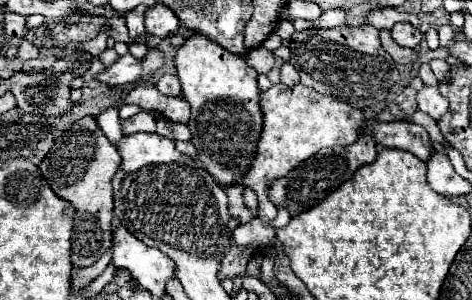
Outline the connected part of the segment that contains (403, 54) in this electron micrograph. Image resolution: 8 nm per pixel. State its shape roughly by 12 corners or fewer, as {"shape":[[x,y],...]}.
{"shape":[[382,33],[382,47],[396,63],[410,65],[418,59],[418,49],[400,47],[390,33]]}

